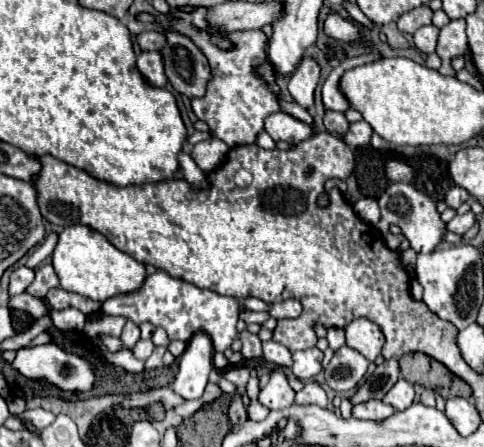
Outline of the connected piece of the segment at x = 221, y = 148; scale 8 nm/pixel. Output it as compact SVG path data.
M212 136L204 142L198 142L194 148L192 148L192 158L194 162L204 170L204 172L210 172L214 170L216 166L220 166L220 162L224 162L226 158L226 152L228 152L228 146L224 142L220 142L220 138Z

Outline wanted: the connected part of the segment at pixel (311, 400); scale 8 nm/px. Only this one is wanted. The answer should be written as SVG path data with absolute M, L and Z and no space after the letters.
M308 382L304 386L304 390L296 392L296 404L316 404L316 406L326 408L326 404L328 404L326 392L316 382Z

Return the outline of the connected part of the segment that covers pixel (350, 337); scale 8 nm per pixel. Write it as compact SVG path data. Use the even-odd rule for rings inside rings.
M356 318L344 330L346 330L346 346L358 350L370 362L376 360L384 344L384 334L374 322L370 322L368 318Z

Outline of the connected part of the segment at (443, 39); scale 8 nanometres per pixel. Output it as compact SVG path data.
M452 20L448 26L444 26L440 30L440 38L438 38L438 48L436 54L442 58L442 66L440 66L440 74L442 76L454 76L456 72L450 66L450 58L456 54L464 54L468 50L468 42L466 42L466 22L460 20Z

